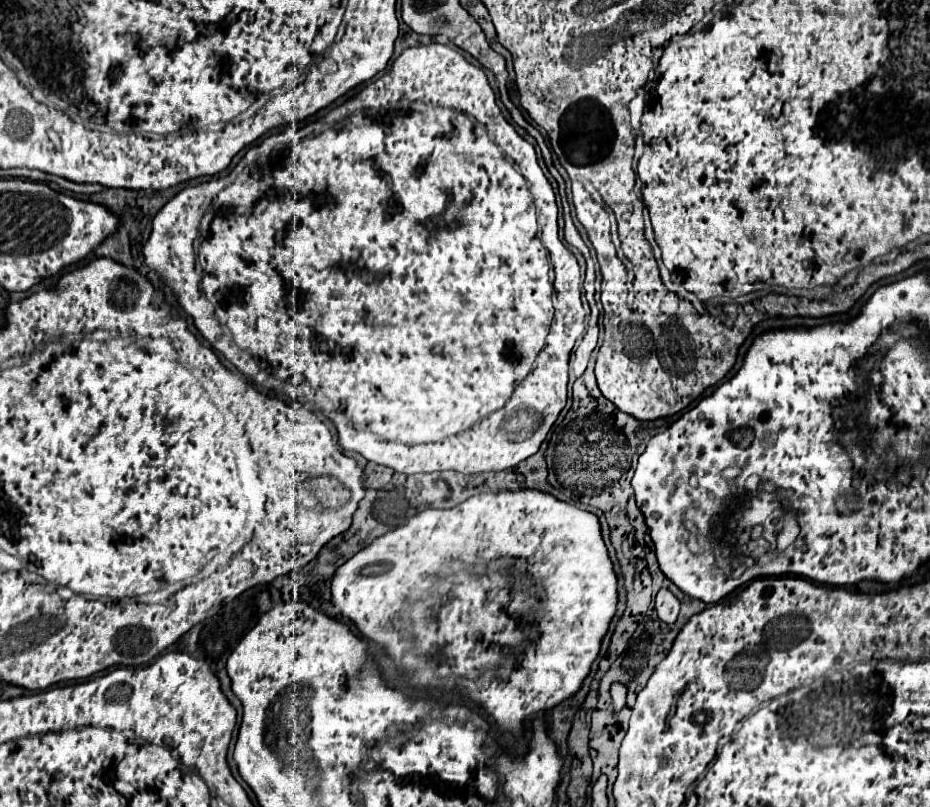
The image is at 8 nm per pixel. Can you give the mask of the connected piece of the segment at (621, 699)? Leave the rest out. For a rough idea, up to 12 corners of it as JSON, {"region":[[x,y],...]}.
{"region":[[614,683],[610,689],[614,711],[624,709],[628,687]]}

